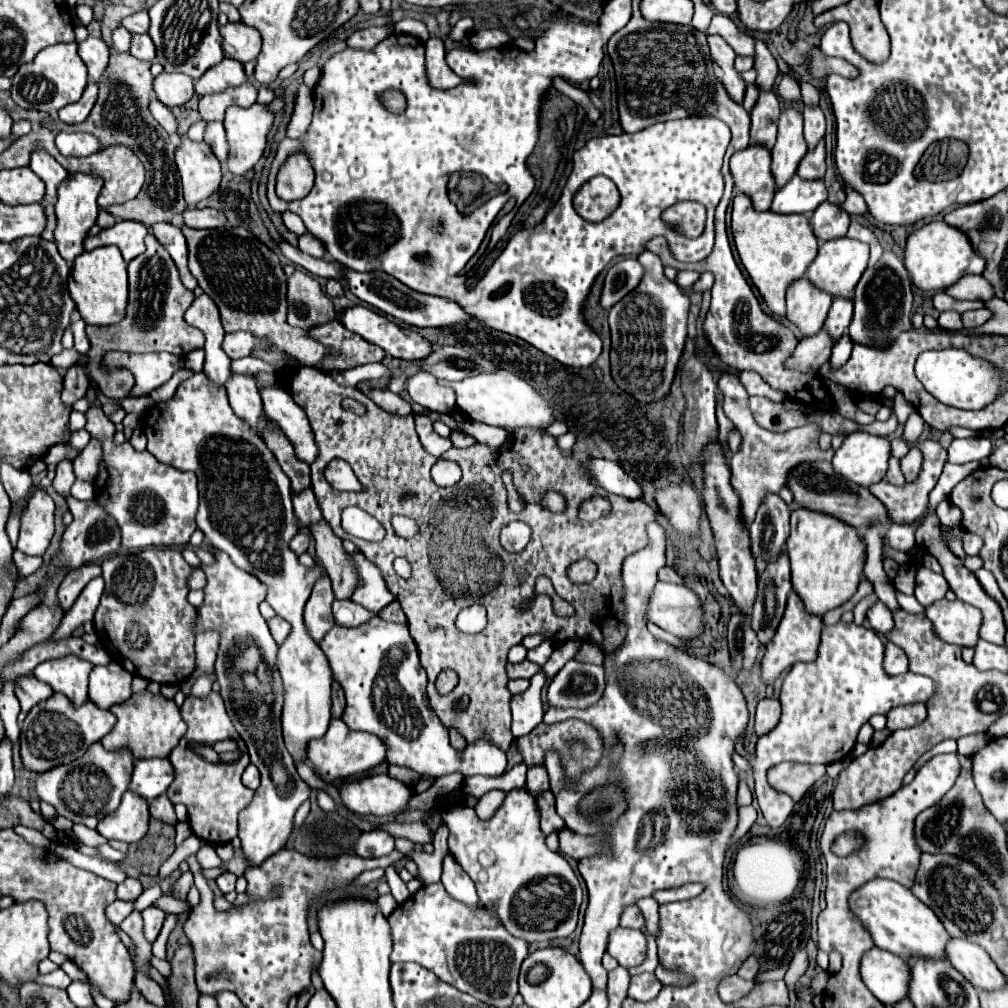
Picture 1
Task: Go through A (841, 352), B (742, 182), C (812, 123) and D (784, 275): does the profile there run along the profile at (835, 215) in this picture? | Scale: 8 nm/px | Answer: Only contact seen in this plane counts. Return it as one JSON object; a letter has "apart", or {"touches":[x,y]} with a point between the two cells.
{"A":"apart","B":"apart","C":"apart","D":{"touches":[812,229]}}

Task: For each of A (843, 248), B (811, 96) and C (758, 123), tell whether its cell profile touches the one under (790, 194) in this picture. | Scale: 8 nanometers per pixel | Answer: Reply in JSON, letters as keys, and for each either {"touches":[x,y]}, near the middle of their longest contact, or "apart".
{"A":"apart","B":"apart","C":"apart"}

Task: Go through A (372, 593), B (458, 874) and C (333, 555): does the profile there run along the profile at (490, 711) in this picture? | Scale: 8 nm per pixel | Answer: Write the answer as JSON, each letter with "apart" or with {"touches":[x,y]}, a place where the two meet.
{"A":{"touches":[380,573]},"B":"apart","C":{"touches":[332,530]}}

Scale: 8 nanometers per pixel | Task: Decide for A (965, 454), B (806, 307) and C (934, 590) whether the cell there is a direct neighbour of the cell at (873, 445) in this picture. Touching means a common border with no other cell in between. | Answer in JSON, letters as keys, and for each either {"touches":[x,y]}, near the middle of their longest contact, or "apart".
{"A":"apart","B":"apart","C":"apart"}

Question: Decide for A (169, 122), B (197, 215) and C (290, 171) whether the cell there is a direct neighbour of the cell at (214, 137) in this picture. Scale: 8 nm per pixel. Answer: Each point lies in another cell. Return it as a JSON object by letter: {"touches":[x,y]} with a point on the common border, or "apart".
{"A":"apart","B":"apart","C":"apart"}

